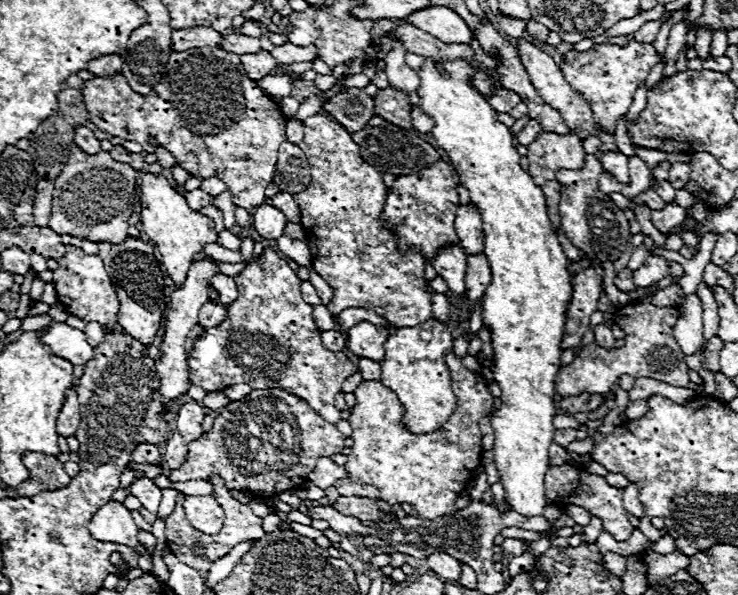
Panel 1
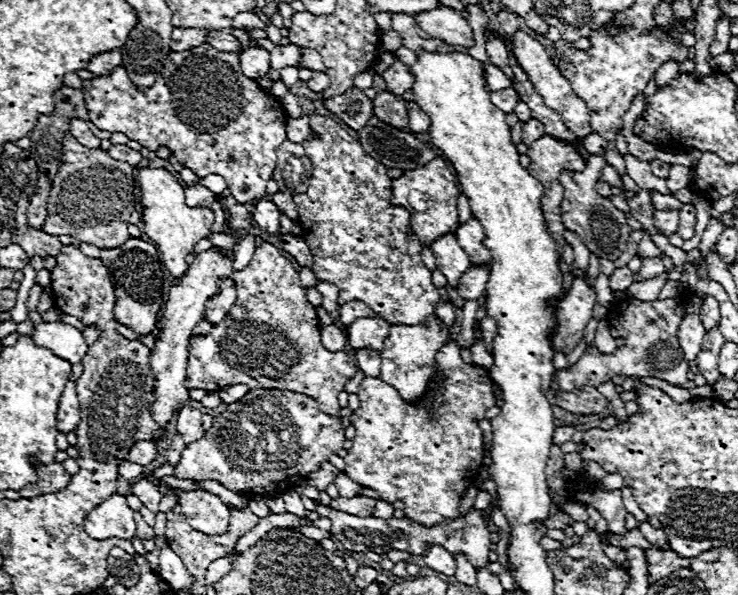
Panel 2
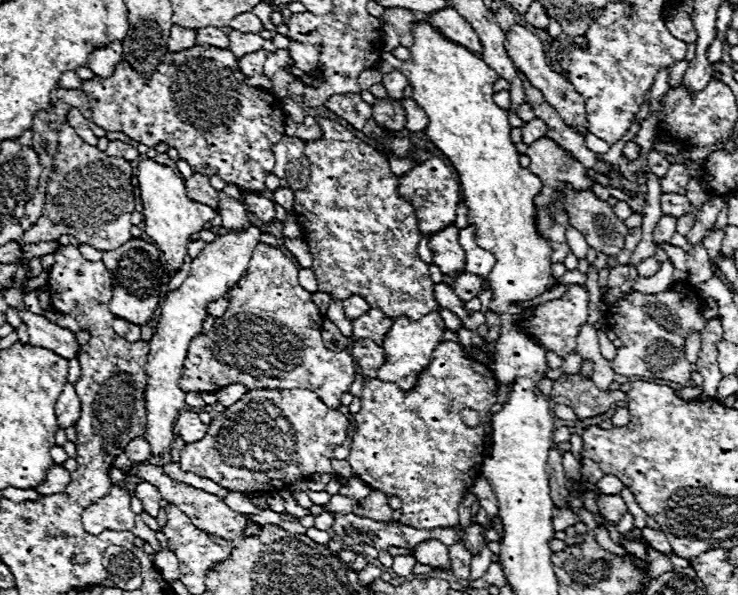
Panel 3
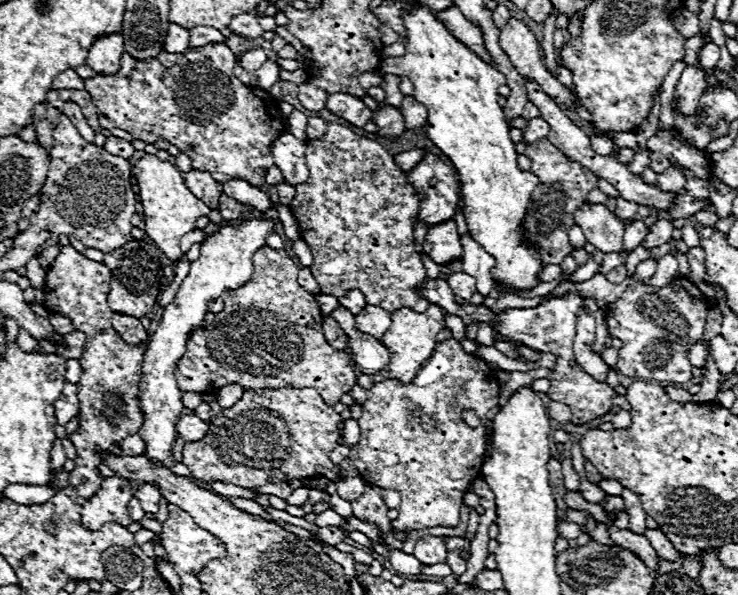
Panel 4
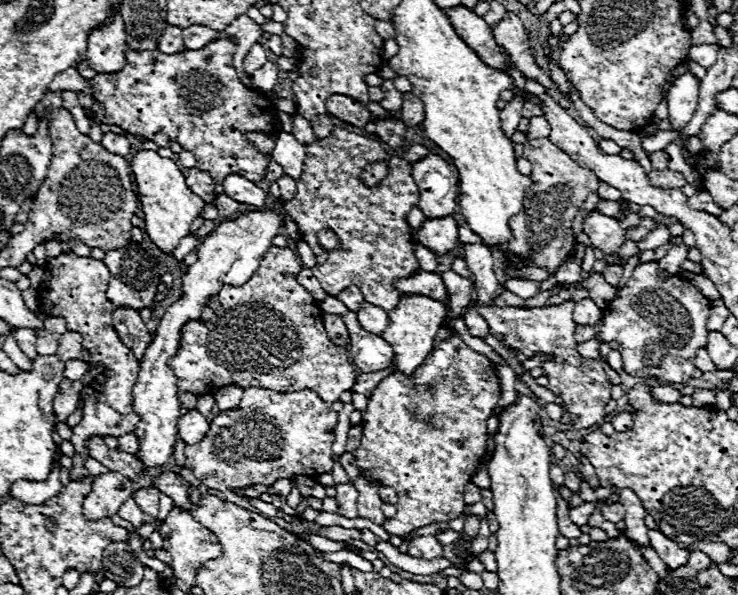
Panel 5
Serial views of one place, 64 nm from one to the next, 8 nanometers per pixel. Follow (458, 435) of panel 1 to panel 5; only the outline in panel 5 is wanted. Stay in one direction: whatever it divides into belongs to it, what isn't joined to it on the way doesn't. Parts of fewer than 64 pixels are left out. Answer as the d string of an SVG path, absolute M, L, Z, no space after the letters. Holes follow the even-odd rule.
M452 334L450 338L442 340L432 352L430 356L426 356L424 364L420 364L420 368L416 368L416 372L412 372L412 376L404 376L402 372L392 372L390 376L386 376L374 390L372 390L372 398L368 402L368 410L364 412L362 416L362 440L360 440L360 446L356 452L352 452L358 460L358 466L362 468L362 476L364 478L370 478L372 482L378 482L382 486L390 486L398 492L398 514L394 518L386 518L384 520L384 530L390 532L390 534L396 534L396 536L404 536L408 534L410 530L416 530L420 526L426 526L426 524L432 524L432 522L448 522L448 520L454 520L458 518L462 512L464 512L464 488L466 484L472 480L472 474L474 474L474 468L484 460L482 454L486 454L486 440L488 440L488 430L486 430L486 420L490 416L490 412L494 410L494 406L498 404L502 396L502 384L496 376L496 370L492 366L492 362L484 356L484 354L478 354L474 352L470 346L464 344L464 340L458 336L458 334Z

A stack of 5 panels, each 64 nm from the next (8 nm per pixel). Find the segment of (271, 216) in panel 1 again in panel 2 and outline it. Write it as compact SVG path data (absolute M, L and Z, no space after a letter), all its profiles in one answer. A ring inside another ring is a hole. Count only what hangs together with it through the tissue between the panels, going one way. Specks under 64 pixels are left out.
M258 200L252 204L252 214L262 232L276 234L280 230L280 210L270 200Z

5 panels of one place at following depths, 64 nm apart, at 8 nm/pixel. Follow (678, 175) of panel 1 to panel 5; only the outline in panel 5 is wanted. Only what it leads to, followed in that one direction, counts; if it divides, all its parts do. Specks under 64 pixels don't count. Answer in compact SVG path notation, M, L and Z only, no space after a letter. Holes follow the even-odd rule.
M652 168L648 174L646 174L646 178L648 178L648 182L652 184L652 186L658 186L658 188L682 188L682 186L686 186L686 178L684 178L684 174L680 174L680 172L674 172L674 170L656 170L656 168Z

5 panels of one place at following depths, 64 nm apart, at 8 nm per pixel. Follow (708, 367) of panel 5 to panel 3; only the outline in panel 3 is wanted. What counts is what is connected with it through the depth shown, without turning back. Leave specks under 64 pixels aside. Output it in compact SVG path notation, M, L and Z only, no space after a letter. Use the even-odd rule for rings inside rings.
M698 334L688 336L684 348L686 348L686 360L692 362L692 364L696 364L696 360L698 360L698 356L700 356L700 348L702 348L702 344L700 344L700 336L698 336Z

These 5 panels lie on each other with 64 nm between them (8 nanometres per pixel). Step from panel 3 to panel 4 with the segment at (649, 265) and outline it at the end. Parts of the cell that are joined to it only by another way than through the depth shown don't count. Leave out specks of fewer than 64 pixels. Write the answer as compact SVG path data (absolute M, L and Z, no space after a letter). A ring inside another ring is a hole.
M648 258L640 262L632 274L630 286L606 310L608 336L622 340L616 372L632 378L686 384L692 378L692 364L688 354L694 344L704 340L704 324L710 306L704 294L686 278L674 278L664 288L648 286L646 280L650 280L654 272L656 260Z

